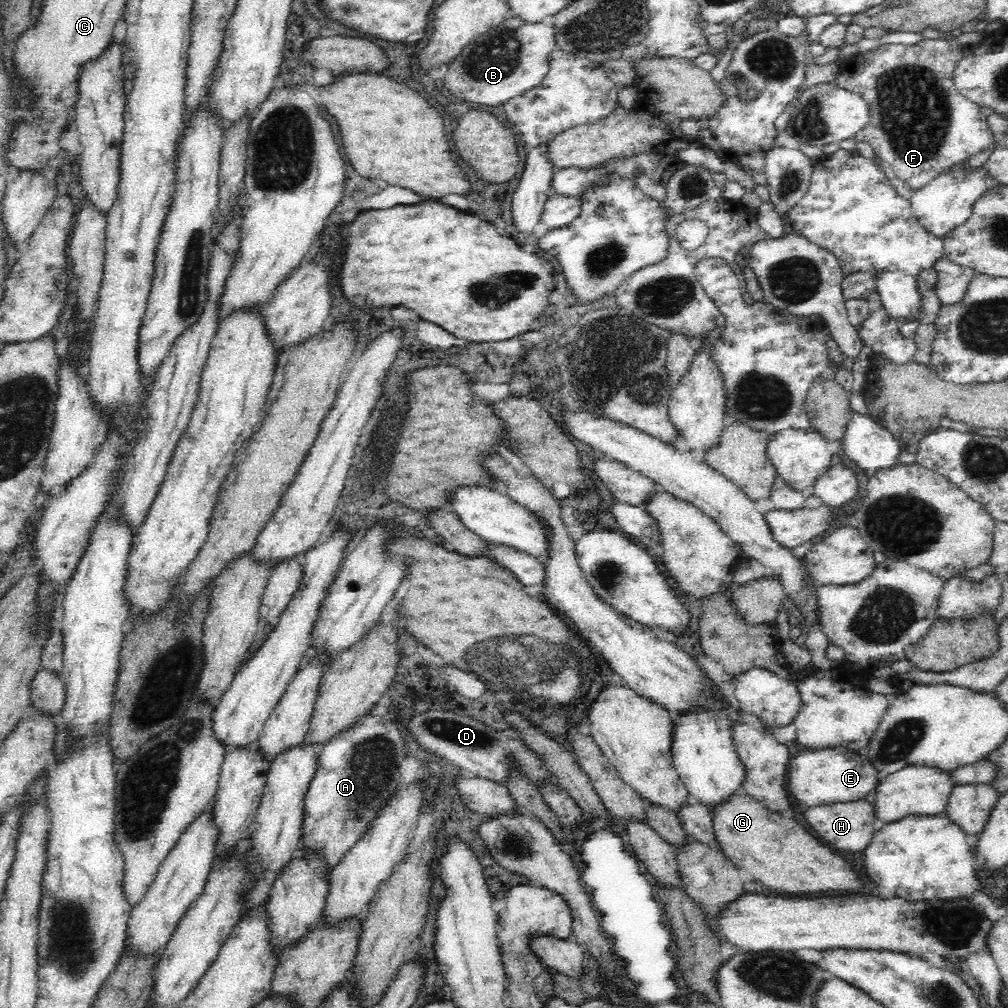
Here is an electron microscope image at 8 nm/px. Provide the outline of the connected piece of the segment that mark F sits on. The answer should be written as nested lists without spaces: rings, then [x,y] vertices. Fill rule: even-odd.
[[[940,38],[924,39],[922,42],[912,45],[882,44],[882,46],[878,46],[878,48],[874,48],[871,51],[860,53],[848,58],[842,64],[840,71],[833,80],[833,82],[840,88],[862,95],[864,100],[868,102],[868,105],[870,105],[870,124],[856,134],[855,140],[857,142],[868,142],[868,144],[873,148],[874,156],[879,156],[884,160],[884,162],[886,162],[886,164],[890,164],[890,166],[892,166],[892,170],[894,170],[894,174],[896,174],[900,180],[904,180],[912,190],[919,189],[933,176],[936,176],[936,173],[940,172],[942,169],[956,164],[958,161],[967,160],[974,156],[974,154],[982,152],[982,150],[992,148],[992,146],[995,146],[997,143],[996,138],[994,138],[995,134],[992,134],[988,126],[988,116],[982,113],[982,105],[976,104],[976,101],[968,100],[968,97],[962,95],[954,84],[954,68],[956,68],[956,64],[964,58],[964,49],[964,45],[959,43],[956,39]]]

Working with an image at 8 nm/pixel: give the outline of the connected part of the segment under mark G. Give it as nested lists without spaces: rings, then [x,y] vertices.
[[[742,794],[730,796],[728,802],[711,810],[716,837],[726,857],[740,869],[750,870],[755,881],[782,890],[782,894],[806,897],[808,894],[854,894],[864,882],[854,870],[854,864],[844,860],[837,850],[810,834],[791,816],[765,808],[754,797]]]

